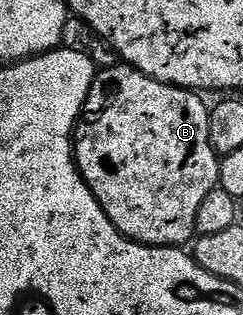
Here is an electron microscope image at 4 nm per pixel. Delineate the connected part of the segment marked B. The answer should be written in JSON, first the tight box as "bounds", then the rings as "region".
{"bounds":[74,63,220,247],"region":[[[117,63],[111,69],[106,69],[97,74],[90,88],[90,94],[86,100],[86,107],[78,122],[78,128],[74,131],[74,159],[78,162],[78,170],[82,172],[82,178],[88,183],[88,187],[96,195],[96,199],[102,205],[102,210],[108,215],[112,224],[132,241],[140,241],[143,245],[161,245],[163,247],[182,247],[185,241],[193,242],[196,237],[197,216],[200,215],[200,205],[208,196],[208,191],[219,188],[218,162],[220,155],[212,147],[210,142],[210,109],[201,101],[197,92],[181,89],[178,85],[169,85],[163,81],[152,79],[144,75],[139,69],[134,69],[125,63]]]}

